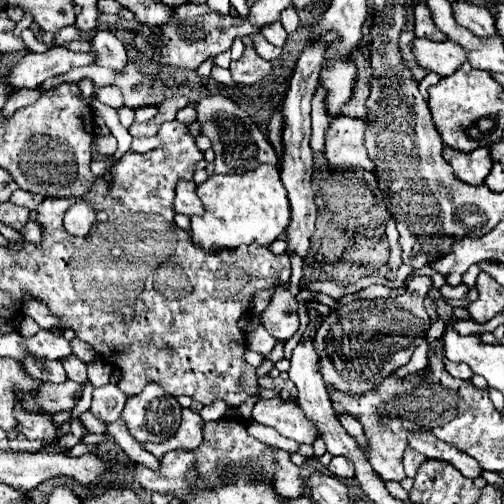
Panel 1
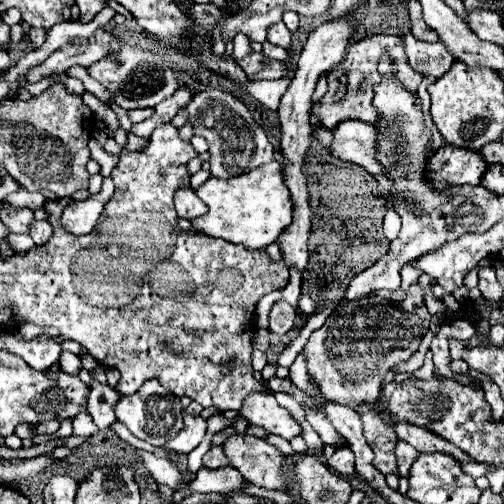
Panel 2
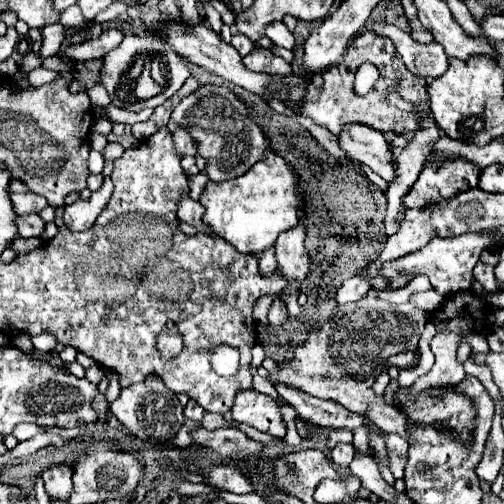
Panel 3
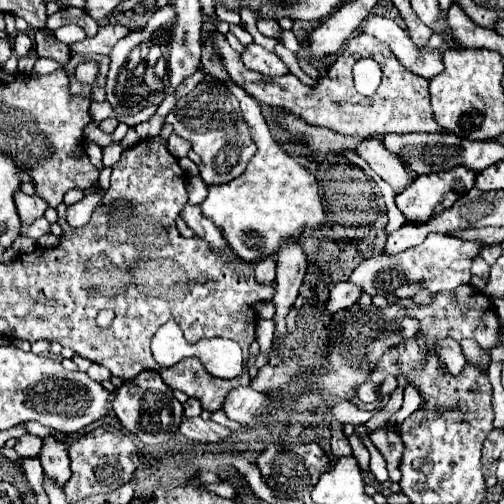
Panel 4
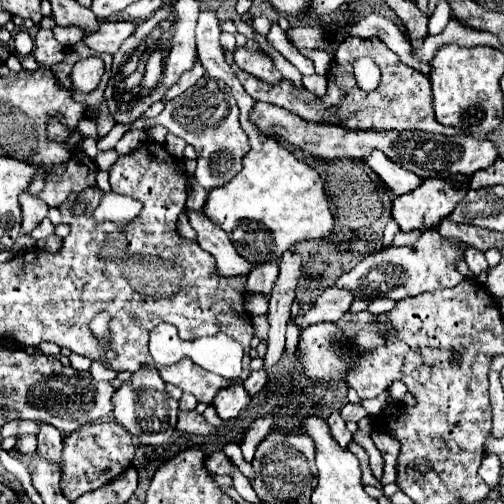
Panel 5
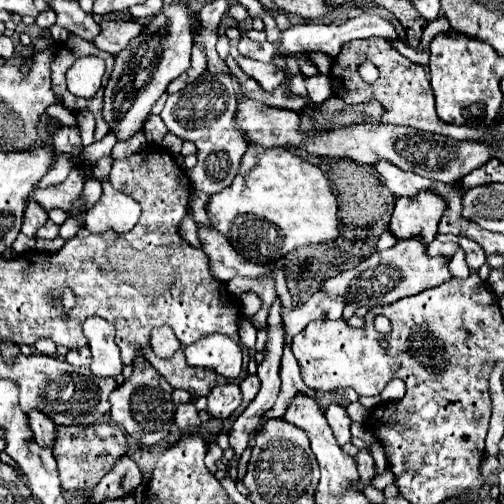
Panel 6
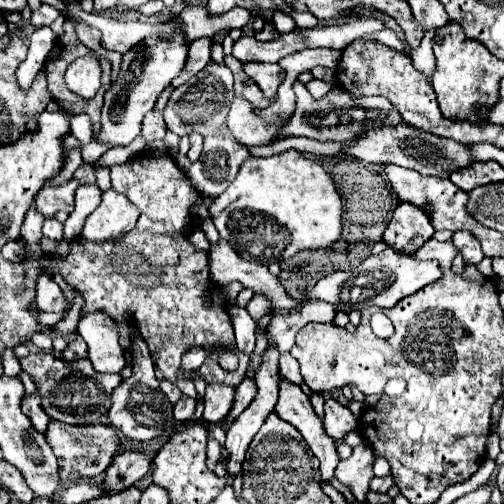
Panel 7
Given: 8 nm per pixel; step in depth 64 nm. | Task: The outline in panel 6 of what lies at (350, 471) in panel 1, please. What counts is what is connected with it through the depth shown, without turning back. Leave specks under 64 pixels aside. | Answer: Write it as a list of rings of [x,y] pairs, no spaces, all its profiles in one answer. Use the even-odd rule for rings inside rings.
[[[332,404],[328,410],[326,410],[326,420],[338,440],[340,446],[344,446],[346,442],[350,442],[350,418],[346,414],[346,410],[338,404]]]

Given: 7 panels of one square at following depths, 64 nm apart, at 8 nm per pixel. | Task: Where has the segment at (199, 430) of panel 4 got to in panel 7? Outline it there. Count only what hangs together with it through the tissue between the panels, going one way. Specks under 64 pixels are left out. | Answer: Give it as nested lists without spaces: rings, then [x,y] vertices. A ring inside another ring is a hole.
[[[184,396],[178,404],[174,404],[174,418],[178,422],[190,422],[194,420],[194,410],[196,410],[196,402]]]

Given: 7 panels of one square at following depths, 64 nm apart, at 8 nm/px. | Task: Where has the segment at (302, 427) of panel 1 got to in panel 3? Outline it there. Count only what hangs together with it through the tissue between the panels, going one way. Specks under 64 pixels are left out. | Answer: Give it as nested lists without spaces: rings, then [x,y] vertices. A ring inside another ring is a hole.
[[[246,390],[236,396],[236,404],[232,406],[232,418],[278,438],[284,438],[288,432],[276,400],[256,390]]]

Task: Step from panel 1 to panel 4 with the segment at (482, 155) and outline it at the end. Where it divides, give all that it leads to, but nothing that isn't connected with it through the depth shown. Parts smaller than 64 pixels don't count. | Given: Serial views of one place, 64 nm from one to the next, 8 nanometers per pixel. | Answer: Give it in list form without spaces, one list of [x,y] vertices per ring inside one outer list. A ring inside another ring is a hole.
[[[452,168],[446,172],[432,172],[420,174],[402,194],[396,196],[396,206],[408,220],[426,220],[432,212],[440,212],[440,208],[450,208],[464,192],[474,188],[476,172],[468,168]]]

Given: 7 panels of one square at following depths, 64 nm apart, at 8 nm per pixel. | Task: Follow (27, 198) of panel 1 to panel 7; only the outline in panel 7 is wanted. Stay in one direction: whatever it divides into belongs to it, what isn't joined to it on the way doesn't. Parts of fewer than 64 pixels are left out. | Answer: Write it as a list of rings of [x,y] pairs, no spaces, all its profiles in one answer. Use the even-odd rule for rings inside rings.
[[[32,206],[32,210],[28,210],[28,214],[26,214],[26,218],[24,218],[22,238],[24,238],[26,244],[28,244],[28,250],[26,250],[28,256],[40,256],[40,254],[44,254],[42,248],[40,248],[42,222],[44,222],[44,220],[46,220],[46,218],[44,218],[40,212],[36,212],[34,206]]]

